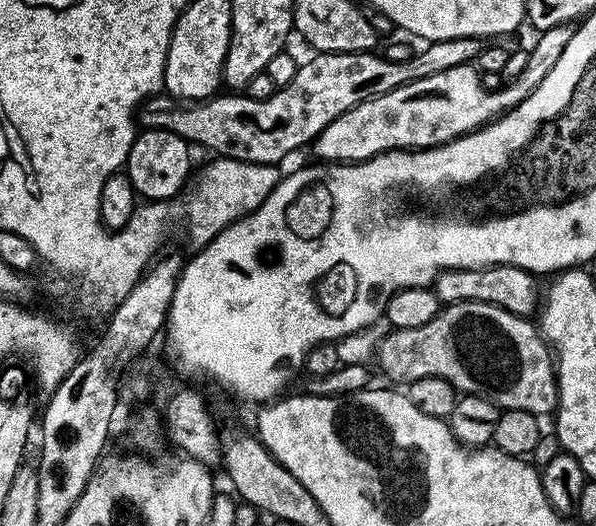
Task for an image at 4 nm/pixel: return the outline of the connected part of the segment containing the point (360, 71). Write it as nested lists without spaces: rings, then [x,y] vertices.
[[[448,38],[436,40],[425,45],[423,50],[415,51],[408,61],[388,61],[377,51],[373,52],[320,52],[311,55],[311,60],[299,63],[296,78],[288,82],[288,86],[277,89],[272,98],[257,100],[245,94],[215,94],[201,102],[178,102],[169,94],[150,97],[140,108],[140,124],[143,129],[159,128],[175,132],[191,145],[203,144],[215,157],[253,164],[281,165],[285,156],[293,154],[297,148],[309,145],[340,114],[352,110],[360,102],[368,98],[376,98],[380,94],[388,94],[408,82],[416,82],[420,78],[432,78],[432,74],[440,74],[444,70],[452,70],[452,66],[469,64],[477,61],[479,52],[484,47],[478,38]]]

